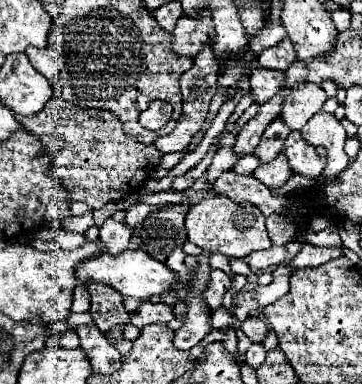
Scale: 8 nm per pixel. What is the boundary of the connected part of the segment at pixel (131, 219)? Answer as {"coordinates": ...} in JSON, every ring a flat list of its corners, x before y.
{"coordinates":[[137,202,133,208,129,208,129,210,127,210,125,224,127,224,129,228,135,228,135,226,137,226,137,222,141,222,147,214,149,214,149,206,147,206,147,204,143,204,143,202]]}

